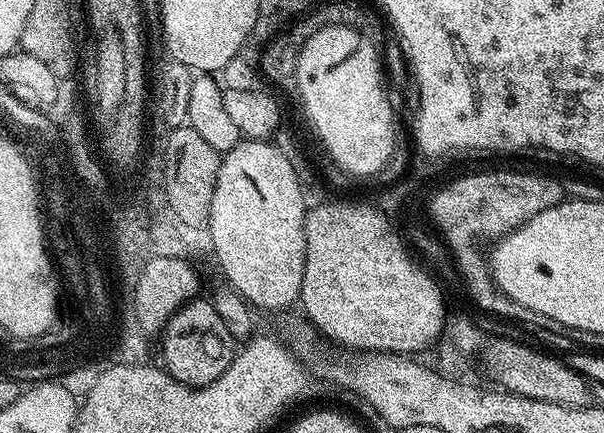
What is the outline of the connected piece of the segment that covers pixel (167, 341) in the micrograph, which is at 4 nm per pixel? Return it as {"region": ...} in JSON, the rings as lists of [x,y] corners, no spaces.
{"region":[[[193,299],[188,304],[180,306],[164,324],[162,336],[158,341],[158,353],[160,357],[161,355],[164,356],[162,365],[168,376],[179,381],[181,385],[190,385],[193,387],[209,385],[218,380],[226,371],[226,367],[230,367],[234,356],[234,342],[230,331],[226,331],[226,323],[222,323],[218,311],[214,311],[211,300],[200,300]]]}

